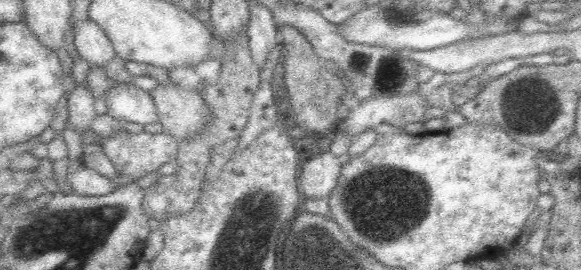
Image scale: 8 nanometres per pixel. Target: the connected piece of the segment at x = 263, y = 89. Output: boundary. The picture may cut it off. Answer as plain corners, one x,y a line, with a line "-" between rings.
265,75
262,81
263,85
259,87
259,91
255,93
253,101
249,107
249,123
245,127
245,131
239,137
239,145
237,149
245,149
249,147
255,137
259,137
263,131
267,131
275,121
277,121
277,107
273,102
273,93
271,91
281,91
271,85
271,78

